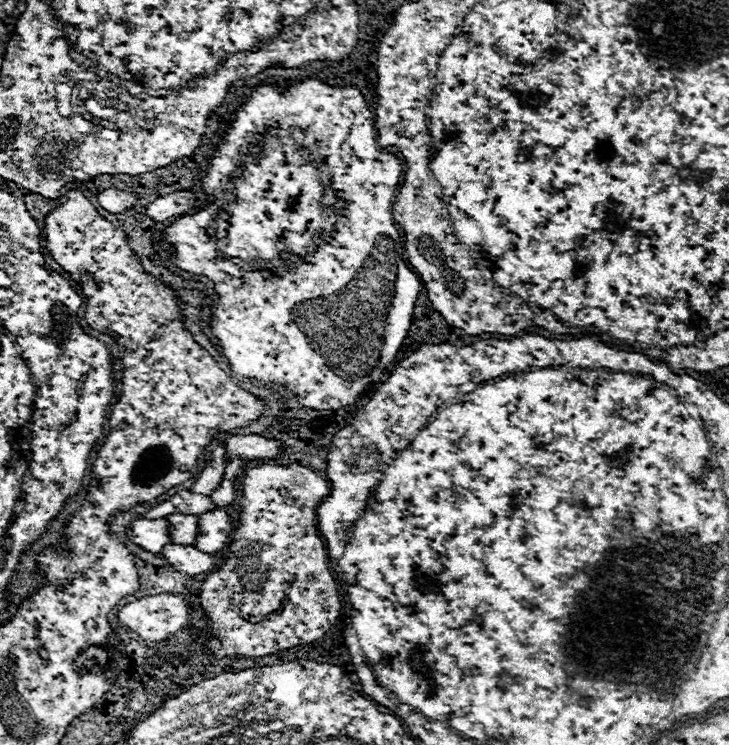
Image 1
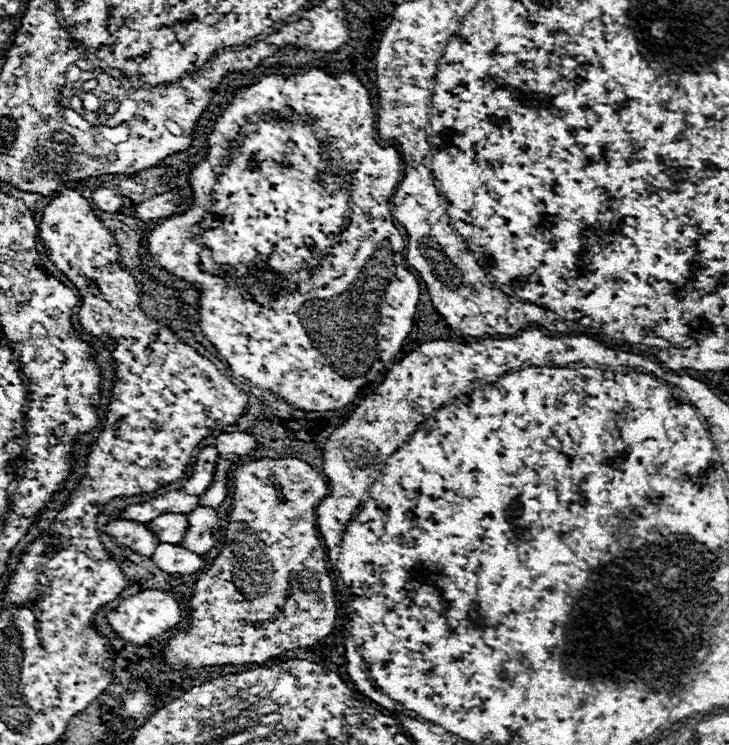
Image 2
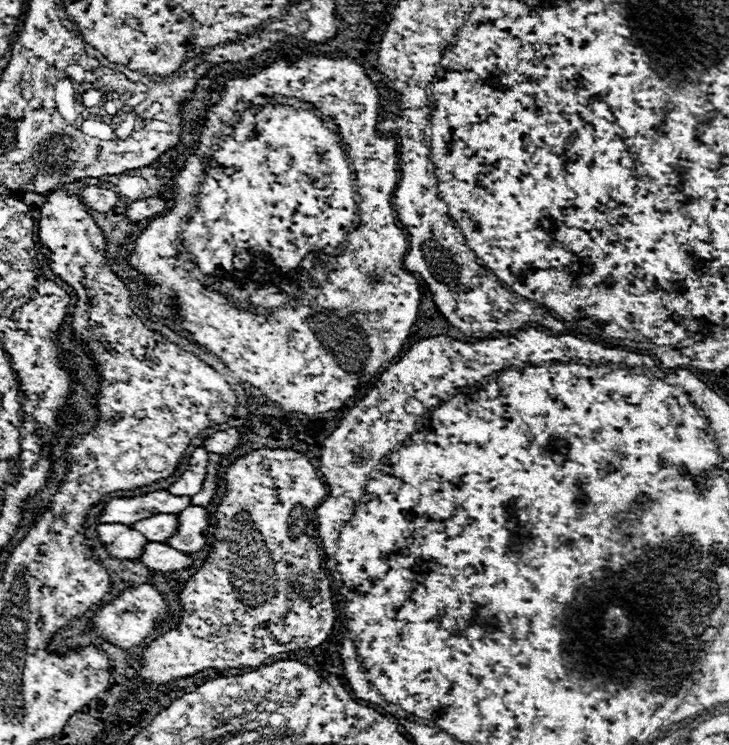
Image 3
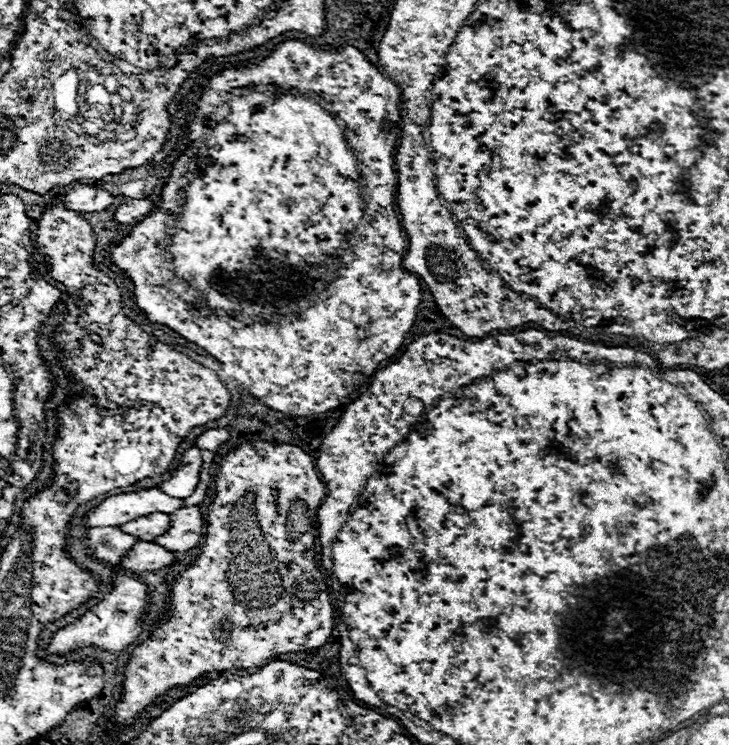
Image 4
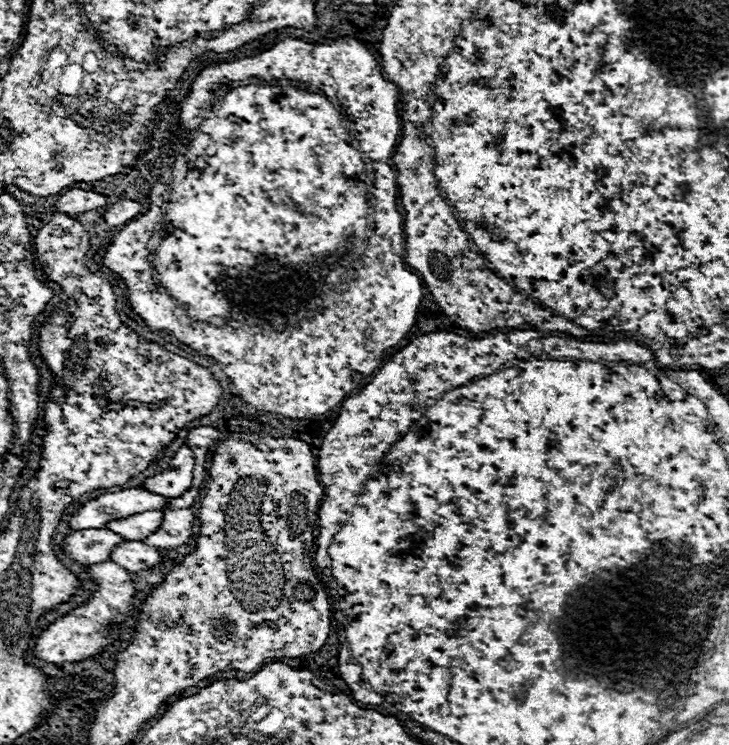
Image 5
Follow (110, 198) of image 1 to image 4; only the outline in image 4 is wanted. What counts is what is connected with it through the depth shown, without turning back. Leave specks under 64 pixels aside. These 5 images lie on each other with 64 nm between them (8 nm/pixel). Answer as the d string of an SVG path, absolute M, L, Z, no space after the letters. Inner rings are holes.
M80 184L64 196L64 204L76 212L100 212L112 204L112 196L106 190Z

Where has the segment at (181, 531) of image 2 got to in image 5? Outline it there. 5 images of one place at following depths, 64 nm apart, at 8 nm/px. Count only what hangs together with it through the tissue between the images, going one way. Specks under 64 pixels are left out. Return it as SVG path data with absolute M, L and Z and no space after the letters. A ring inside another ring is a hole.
M152 510L136 514L134 518L128 516L122 520L112 520L112 524L106 524L104 528L122 536L124 540L140 540L142 536L148 536L148 532L154 532L154 528L158 528L160 522L162 522L162 510Z

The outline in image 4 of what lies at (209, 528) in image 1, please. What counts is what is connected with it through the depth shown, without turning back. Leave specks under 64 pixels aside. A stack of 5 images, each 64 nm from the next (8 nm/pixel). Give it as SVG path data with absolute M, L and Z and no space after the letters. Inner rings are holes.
M198 506L178 508L178 512L170 512L168 516L170 516L170 528L154 542L172 552L186 552L198 546L206 530L200 508Z

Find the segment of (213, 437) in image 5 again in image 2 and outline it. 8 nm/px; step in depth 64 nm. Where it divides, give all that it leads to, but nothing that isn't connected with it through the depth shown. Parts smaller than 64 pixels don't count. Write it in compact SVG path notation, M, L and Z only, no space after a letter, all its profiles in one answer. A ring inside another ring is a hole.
M222 432L220 436L216 436L214 448L224 458L248 456L256 448L256 440L252 436L242 434L242 432Z

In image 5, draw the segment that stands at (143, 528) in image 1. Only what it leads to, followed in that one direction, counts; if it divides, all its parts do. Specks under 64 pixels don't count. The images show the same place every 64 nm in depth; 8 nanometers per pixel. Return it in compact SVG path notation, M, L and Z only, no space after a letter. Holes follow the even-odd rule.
M104 528L70 532L62 540L62 552L76 560L78 564L98 564L106 562L106 556L110 556L110 548L122 540L124 538Z

